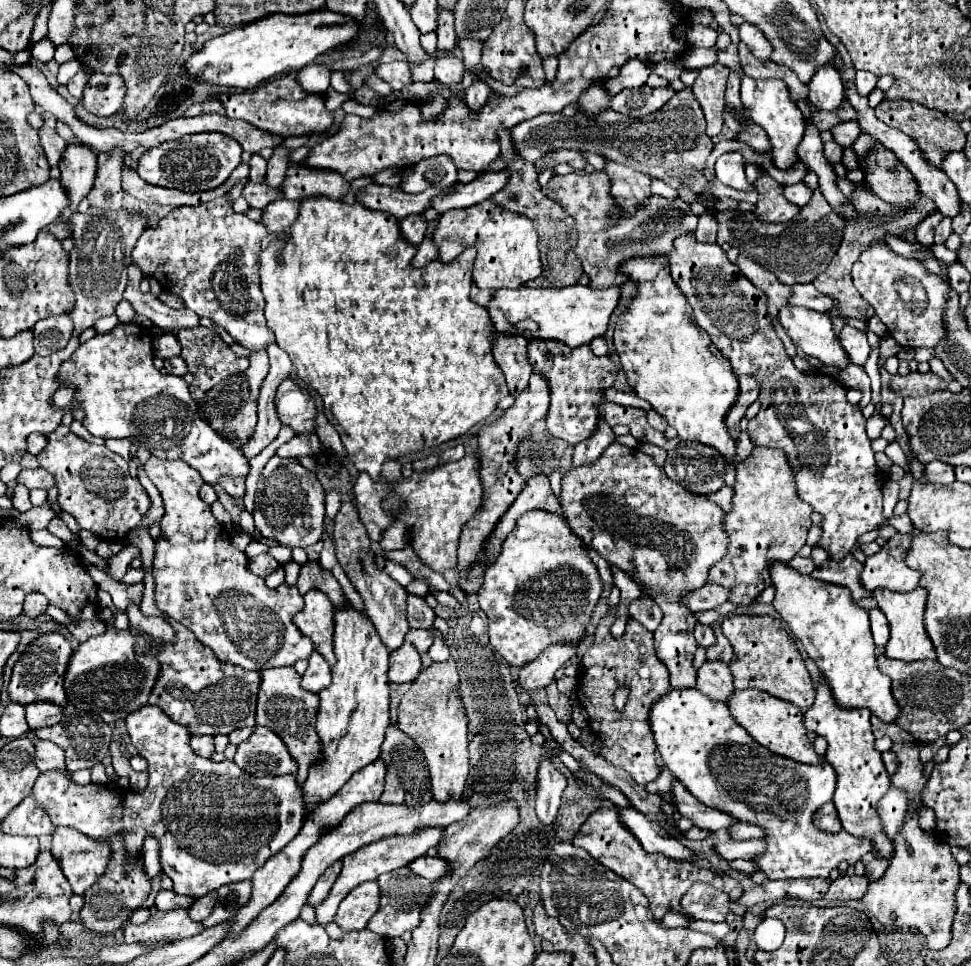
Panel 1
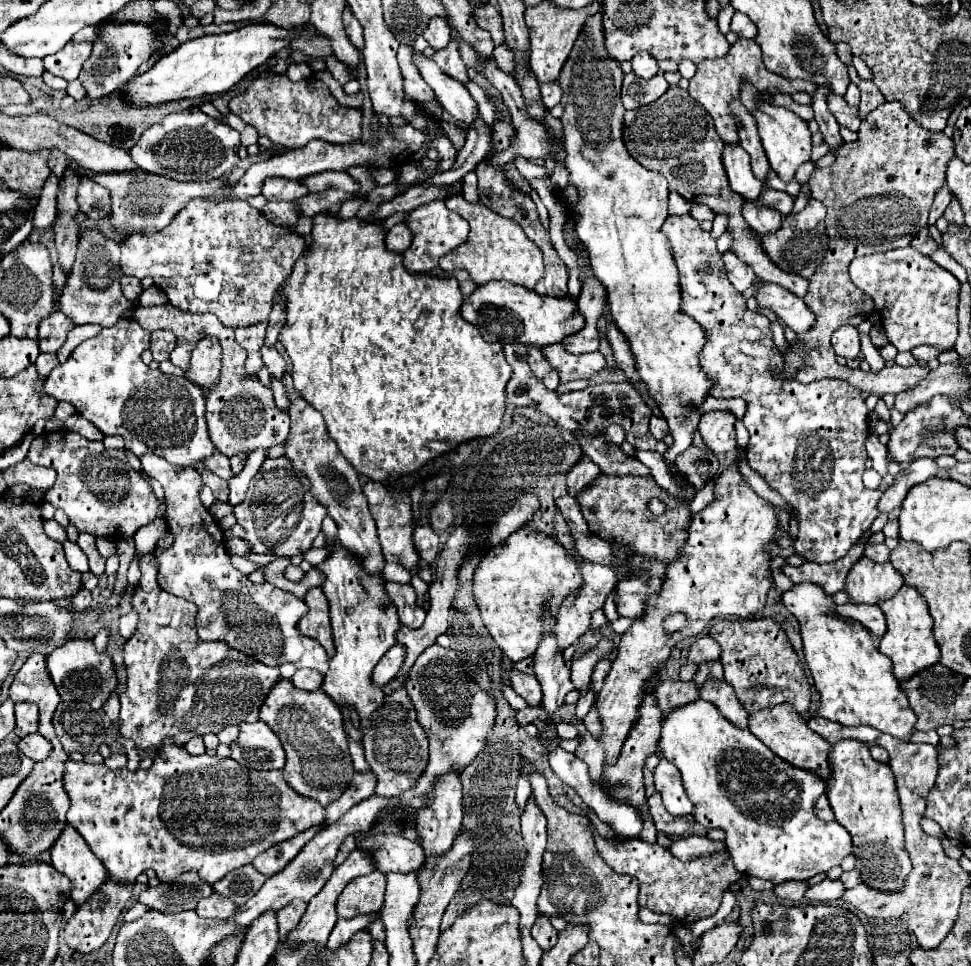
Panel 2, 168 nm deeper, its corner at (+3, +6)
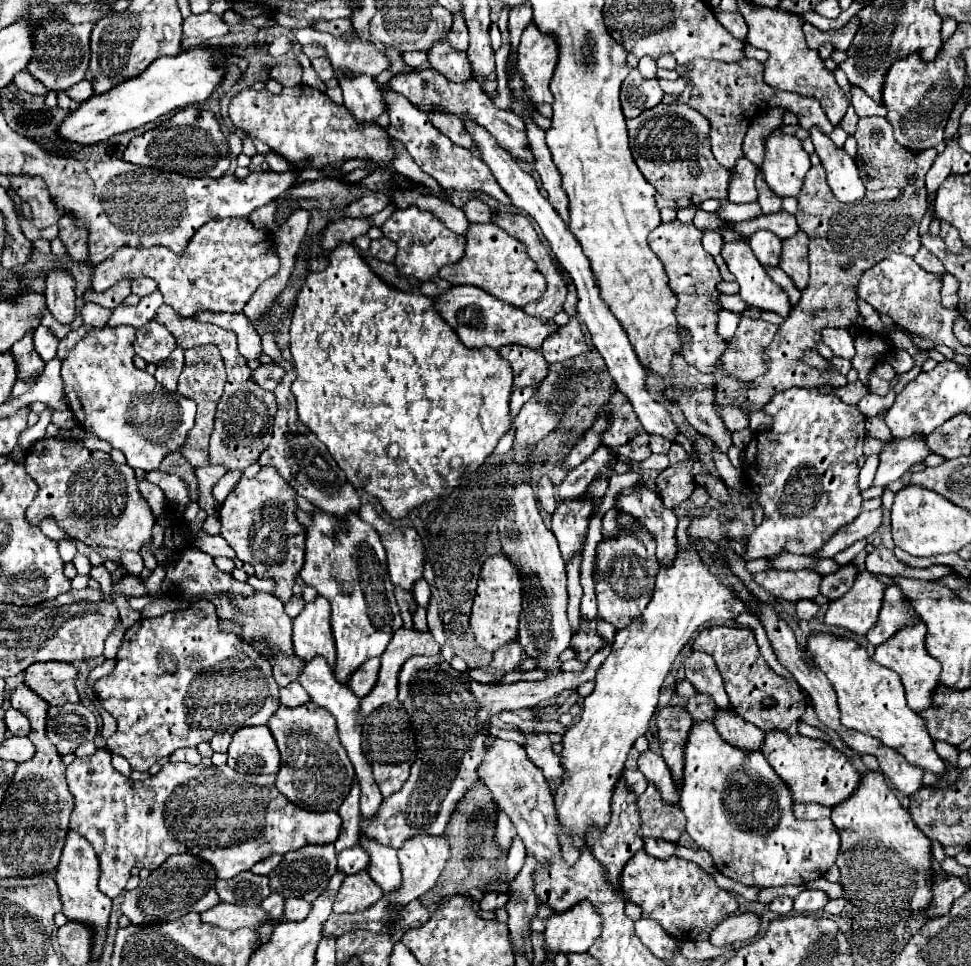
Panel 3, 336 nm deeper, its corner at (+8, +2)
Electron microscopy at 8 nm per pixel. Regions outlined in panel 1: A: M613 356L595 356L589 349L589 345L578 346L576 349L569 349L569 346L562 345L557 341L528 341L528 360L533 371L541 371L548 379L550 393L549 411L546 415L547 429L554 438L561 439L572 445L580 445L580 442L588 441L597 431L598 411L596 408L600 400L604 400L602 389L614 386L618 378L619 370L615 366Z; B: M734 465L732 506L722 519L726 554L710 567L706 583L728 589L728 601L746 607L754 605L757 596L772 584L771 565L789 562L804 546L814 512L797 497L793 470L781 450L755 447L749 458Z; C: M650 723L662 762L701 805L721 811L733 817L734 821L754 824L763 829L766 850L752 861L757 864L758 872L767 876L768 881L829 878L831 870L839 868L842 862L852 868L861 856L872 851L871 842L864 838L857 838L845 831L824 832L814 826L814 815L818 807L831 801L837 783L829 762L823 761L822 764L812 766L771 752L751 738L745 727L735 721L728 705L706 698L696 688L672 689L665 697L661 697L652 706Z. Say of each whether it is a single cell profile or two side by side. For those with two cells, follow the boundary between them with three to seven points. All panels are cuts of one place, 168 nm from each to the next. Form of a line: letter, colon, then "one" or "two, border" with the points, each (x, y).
A: one
B: one
C: one

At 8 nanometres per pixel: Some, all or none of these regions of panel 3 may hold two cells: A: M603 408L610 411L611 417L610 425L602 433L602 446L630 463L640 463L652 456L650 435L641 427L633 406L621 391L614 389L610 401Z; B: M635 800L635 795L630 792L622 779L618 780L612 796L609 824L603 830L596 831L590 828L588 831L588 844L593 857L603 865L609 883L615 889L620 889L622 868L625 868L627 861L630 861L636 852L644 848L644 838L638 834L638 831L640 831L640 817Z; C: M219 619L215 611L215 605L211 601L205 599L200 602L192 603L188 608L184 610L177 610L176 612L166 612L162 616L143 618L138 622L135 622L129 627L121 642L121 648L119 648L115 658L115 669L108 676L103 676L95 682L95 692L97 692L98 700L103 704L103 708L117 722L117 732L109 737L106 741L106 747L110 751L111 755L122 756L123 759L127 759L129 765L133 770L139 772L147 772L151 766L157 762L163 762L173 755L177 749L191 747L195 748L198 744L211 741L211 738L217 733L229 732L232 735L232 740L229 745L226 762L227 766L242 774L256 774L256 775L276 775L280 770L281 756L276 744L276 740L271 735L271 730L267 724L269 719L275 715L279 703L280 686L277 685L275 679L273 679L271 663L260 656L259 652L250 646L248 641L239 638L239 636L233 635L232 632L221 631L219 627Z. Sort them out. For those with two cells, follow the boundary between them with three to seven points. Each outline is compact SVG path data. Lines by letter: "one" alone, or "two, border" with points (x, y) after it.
A: one
B: one
C: two, border (266, 725), (243, 726), (231, 734)

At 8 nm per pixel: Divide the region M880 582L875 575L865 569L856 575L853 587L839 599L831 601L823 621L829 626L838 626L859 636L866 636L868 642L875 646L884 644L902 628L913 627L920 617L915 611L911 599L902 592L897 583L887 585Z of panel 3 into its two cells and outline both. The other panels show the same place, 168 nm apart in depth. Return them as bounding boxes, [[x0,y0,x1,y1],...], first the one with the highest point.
[[823,569,885,636],[866,583,920,646]]

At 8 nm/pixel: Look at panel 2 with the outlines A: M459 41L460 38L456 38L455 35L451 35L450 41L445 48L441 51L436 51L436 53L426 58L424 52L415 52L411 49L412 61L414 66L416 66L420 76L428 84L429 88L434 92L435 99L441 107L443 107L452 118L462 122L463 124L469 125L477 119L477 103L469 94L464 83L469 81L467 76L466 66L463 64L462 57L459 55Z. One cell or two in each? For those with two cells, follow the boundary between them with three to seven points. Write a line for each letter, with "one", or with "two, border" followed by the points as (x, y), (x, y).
A: two, border (431, 56), (443, 71), (463, 83)

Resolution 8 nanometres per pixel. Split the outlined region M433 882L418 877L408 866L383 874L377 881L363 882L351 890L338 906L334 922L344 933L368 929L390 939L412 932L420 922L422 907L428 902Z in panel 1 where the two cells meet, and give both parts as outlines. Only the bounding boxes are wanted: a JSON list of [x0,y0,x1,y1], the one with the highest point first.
[[366,866,433,939],[334,882,381,933]]

